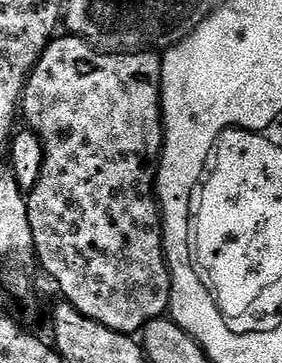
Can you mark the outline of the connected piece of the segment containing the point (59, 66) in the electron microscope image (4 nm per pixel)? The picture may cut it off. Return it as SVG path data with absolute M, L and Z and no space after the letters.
M60 34L49 40L48 49L40 56L40 60L32 67L31 74L28 75L28 83L24 86L24 95L22 97L22 120L25 120L27 127L35 132L44 147L44 161L42 162L42 174L34 186L34 190L27 193L28 217L30 218L30 230L34 234L34 246L36 247L36 259L39 267L44 270L45 274L60 287L60 292L67 303L74 305L86 318L106 326L110 330L120 332L124 336L132 336L139 333L151 320L159 320L169 311L168 303L172 297L172 276L168 273L168 259L164 256L164 234L162 231L162 221L160 219L160 205L156 199L154 191L154 168L153 165L159 161L160 150L164 147L164 113L160 111L160 75L162 66L160 65L161 57L155 51L145 50L142 52L97 52L81 36L71 34Z

